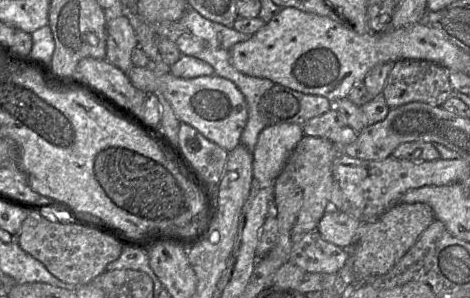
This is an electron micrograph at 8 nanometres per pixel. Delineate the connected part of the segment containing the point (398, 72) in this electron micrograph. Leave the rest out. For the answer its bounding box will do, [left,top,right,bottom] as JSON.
[381,59,452,108]

